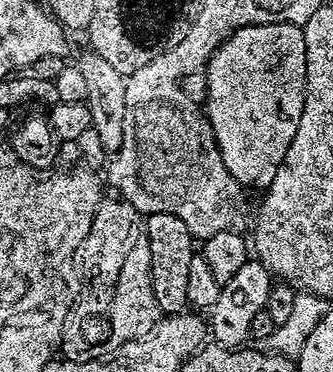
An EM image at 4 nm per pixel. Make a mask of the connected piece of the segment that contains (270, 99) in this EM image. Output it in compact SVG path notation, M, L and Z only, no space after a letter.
M266 23L265 25L251 25L250 27L242 27L238 32L230 34L226 40L221 43L212 54L212 58L207 63L206 74L208 73L208 105L206 101L206 112L208 114L208 122L214 131L214 139L218 143L218 151L222 151L222 163L226 163L226 171L230 171L230 175L234 175L234 179L238 179L238 183L245 187L253 185L257 191L267 189L268 184L274 179L278 167L282 163L282 159L286 159L286 151L290 151L290 139L294 139L294 131L298 131L298 119L302 119L302 107L304 106L304 92L306 91L306 39L304 38L304 30L301 26L291 25L290 23Z

